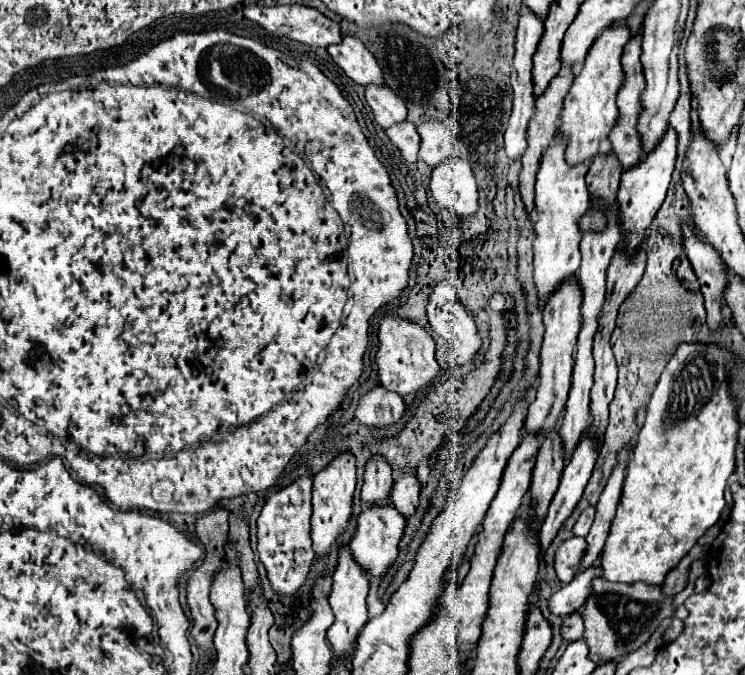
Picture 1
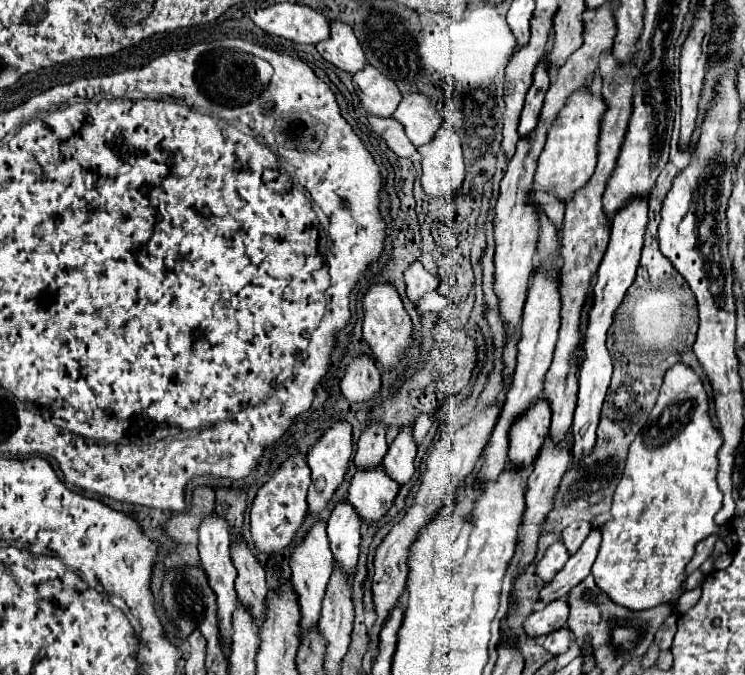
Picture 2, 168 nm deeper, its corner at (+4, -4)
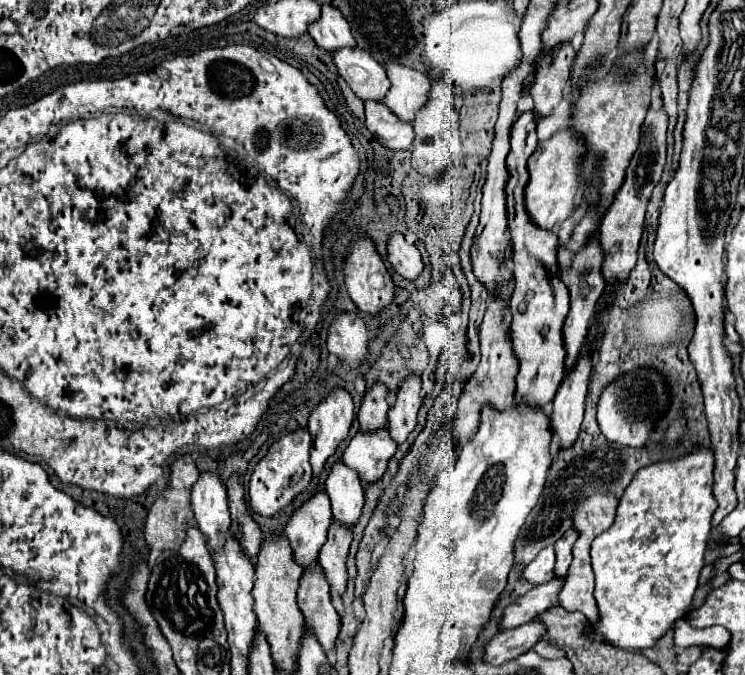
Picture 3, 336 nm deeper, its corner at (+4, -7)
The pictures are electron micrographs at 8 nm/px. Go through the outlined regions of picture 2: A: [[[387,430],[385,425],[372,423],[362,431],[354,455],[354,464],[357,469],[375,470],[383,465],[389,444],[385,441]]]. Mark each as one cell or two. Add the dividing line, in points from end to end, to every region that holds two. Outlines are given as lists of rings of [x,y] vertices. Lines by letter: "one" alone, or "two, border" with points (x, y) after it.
A: one

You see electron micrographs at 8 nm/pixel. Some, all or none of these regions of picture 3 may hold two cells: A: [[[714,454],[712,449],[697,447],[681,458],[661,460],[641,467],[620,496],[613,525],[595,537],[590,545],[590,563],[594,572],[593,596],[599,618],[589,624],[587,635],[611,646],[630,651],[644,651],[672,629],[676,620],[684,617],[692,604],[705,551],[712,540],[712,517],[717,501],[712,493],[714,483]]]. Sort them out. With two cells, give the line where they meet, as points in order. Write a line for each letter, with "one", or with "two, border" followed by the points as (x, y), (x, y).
A: one

